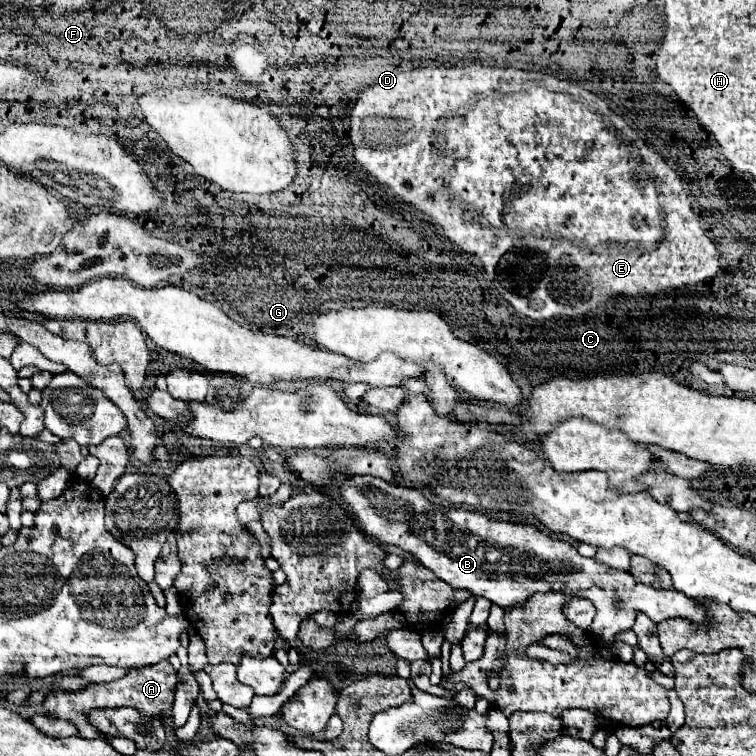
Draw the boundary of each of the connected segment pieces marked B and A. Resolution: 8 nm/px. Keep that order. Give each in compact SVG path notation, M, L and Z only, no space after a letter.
M369 475L349 477L349 481L341 485L341 499L349 505L357 525L363 527L367 537L417 555L419 561L451 589L485 595L501 609L525 605L535 593L571 593L595 605L597 615L591 633L607 643L613 643L615 633L631 629L637 613L645 613L653 623L669 617L685 617L693 623L703 623L697 603L687 595L637 583L631 573L581 557L571 543L537 531L533 525L493 521L485 513L437 505L427 501L419 489L395 487Z
M165 661L165 663L157 663L157 665L153 665L153 667L133 669L133 671L129 671L123 679L117 679L117 681L113 681L113 683L93 683L93 685L89 685L89 691L83 691L81 695L57 695L57 699L45 699L43 707L45 707L45 713L47 713L47 715L61 717L61 719L67 719L67 721L71 721L71 723L77 723L79 735L81 735L81 737L87 737L87 739L93 739L93 737L103 735L103 733L99 733L99 731L87 721L87 717L85 717L87 711L97 709L97 707L123 707L123 705L125 705L125 707L135 707L135 709L139 709L139 711L145 713L145 715L155 715L155 717L159 717L161 713L171 711L171 707L173 707L173 695L175 695L175 685L177 685L177 673L175 673L173 665L171 665L169 661Z

